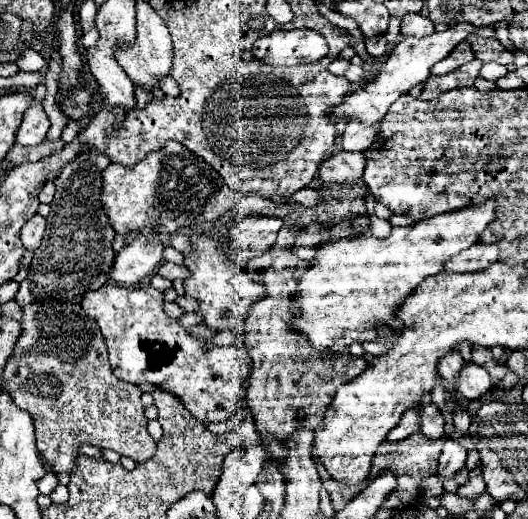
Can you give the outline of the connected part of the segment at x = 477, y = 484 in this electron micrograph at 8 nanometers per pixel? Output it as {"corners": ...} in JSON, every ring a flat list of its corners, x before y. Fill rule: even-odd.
{"corners":[[478,463,474,469,470,469,468,481,462,485,462,489,458,489,458,495,472,499,472,497,478,497,484,491,486,491,486,483,484,483,484,477,482,477,482,463]]}

